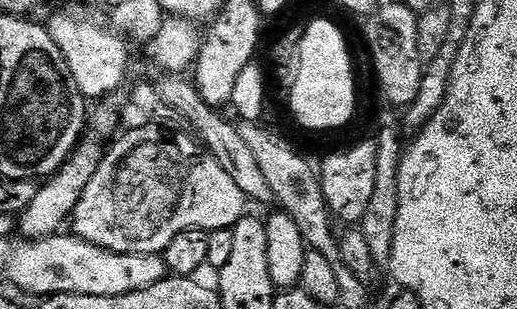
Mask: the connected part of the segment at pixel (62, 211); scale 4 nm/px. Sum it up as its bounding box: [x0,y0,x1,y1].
[19,98,120,239]

